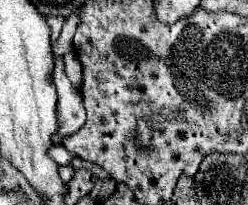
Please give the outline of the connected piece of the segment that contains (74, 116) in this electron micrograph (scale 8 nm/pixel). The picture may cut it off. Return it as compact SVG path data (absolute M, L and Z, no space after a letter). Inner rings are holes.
M63 56L55 58L53 82L57 86L57 94L59 94L59 102L61 102L59 136L65 138L65 136L77 132L85 124L85 108L83 108L83 98L81 98L79 90L73 88L73 84L65 76Z

